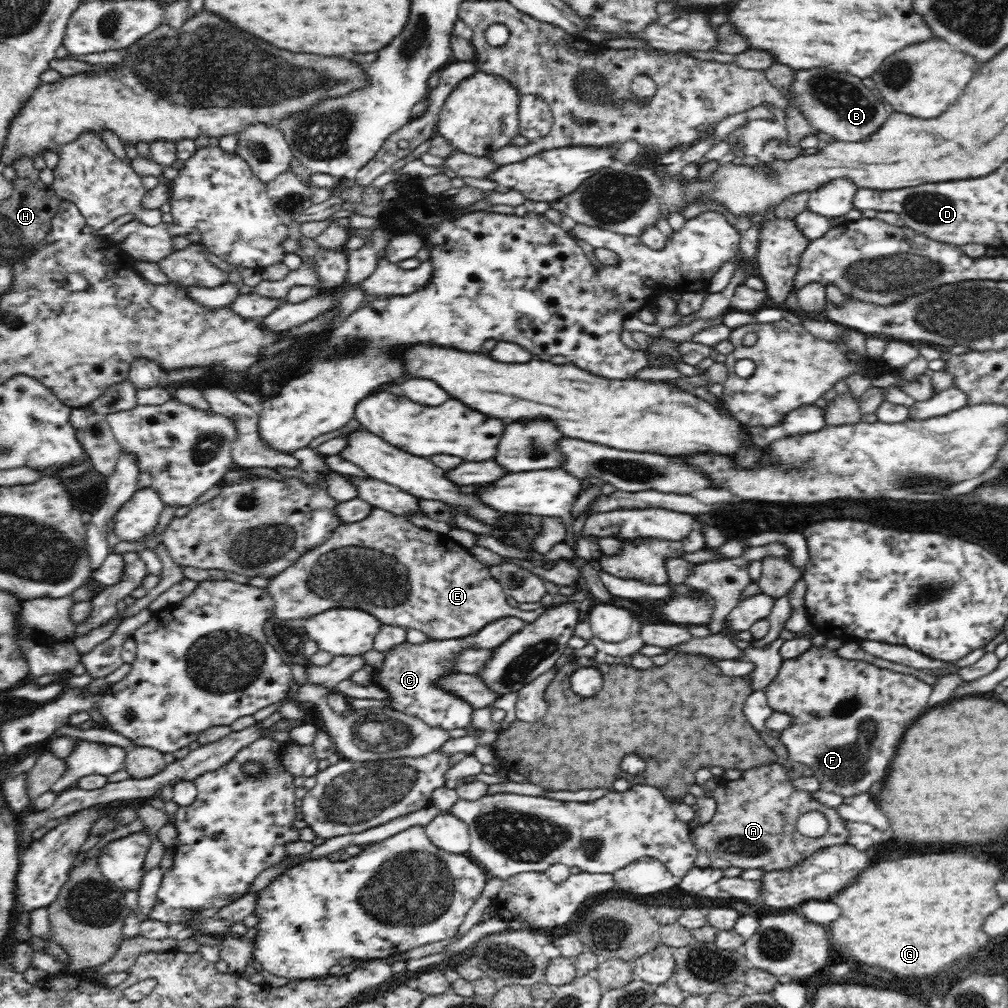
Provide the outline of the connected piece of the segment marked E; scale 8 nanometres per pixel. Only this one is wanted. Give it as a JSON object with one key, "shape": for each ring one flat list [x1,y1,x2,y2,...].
{"shape":[[371,507,370,514,352,524,342,523,332,536,294,561,284,572,272,578,267,591,274,599,275,616,282,620,309,619,333,608,358,608,373,614,384,625,424,632,436,640,466,639,484,626,507,616,534,622,546,609,522,611,506,603,501,585,492,578,486,565,447,534,419,528,406,516]]}

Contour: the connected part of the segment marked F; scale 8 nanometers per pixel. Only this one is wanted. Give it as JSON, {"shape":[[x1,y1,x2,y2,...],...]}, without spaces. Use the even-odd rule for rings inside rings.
{"shape":[[827,639,825,647,817,648,812,645,806,652,803,652,796,658,785,660,778,670,778,674,770,680,770,684,766,684,762,691,766,695,766,702,772,709,772,712,786,713,792,717,790,724,779,734,779,740,785,746,787,750,788,760,792,762,802,777,816,778,820,782,820,791,832,792,835,795,840,795,843,798,856,797,866,792,873,792,878,789,878,786,882,785,882,778,886,776,886,768,890,764,890,760,894,758,896,754,896,748,902,740,902,734,906,732,906,728,914,722,914,718,924,712,928,708,928,702,930,702,930,696,932,696,932,689,934,686,924,682,920,678,913,674,902,674,902,672,896,672,896,670,888,670,888,668,880,668,874,664,862,661,862,660,846,660,834,653,834,650,838,647,837,639]]}

